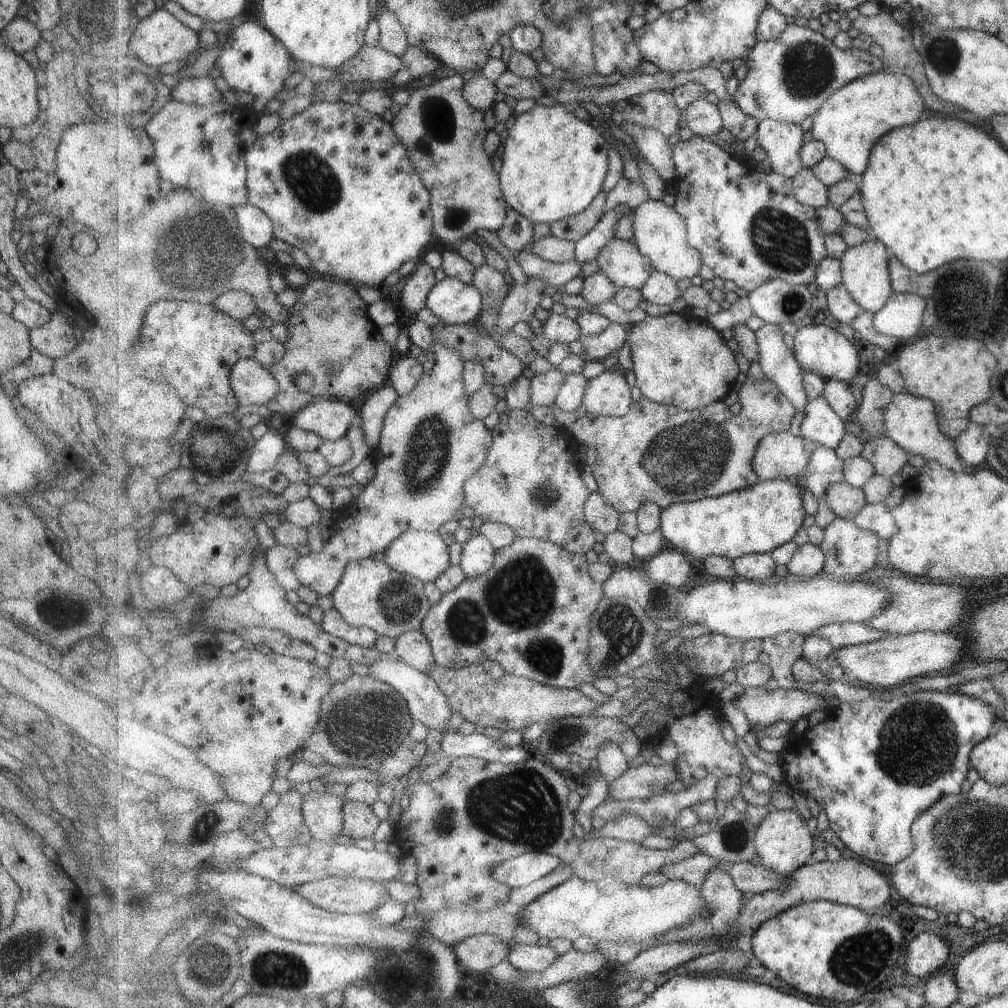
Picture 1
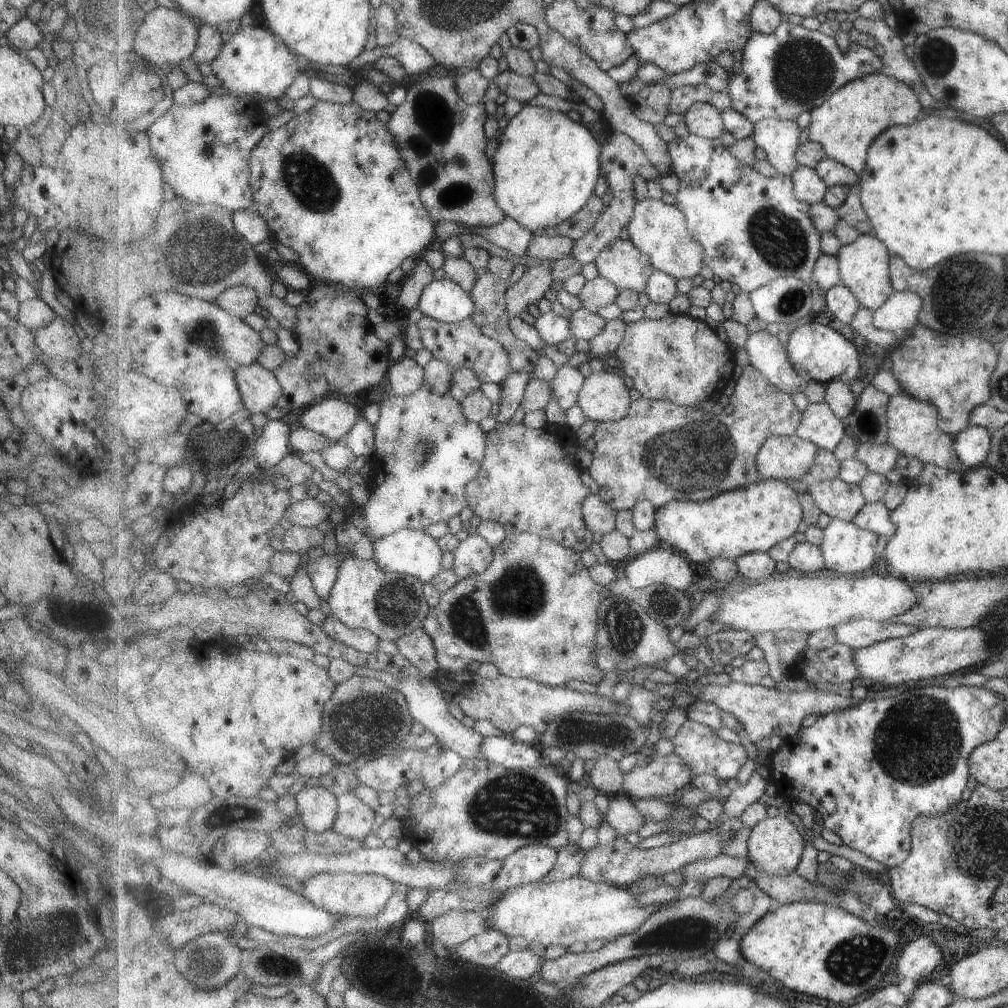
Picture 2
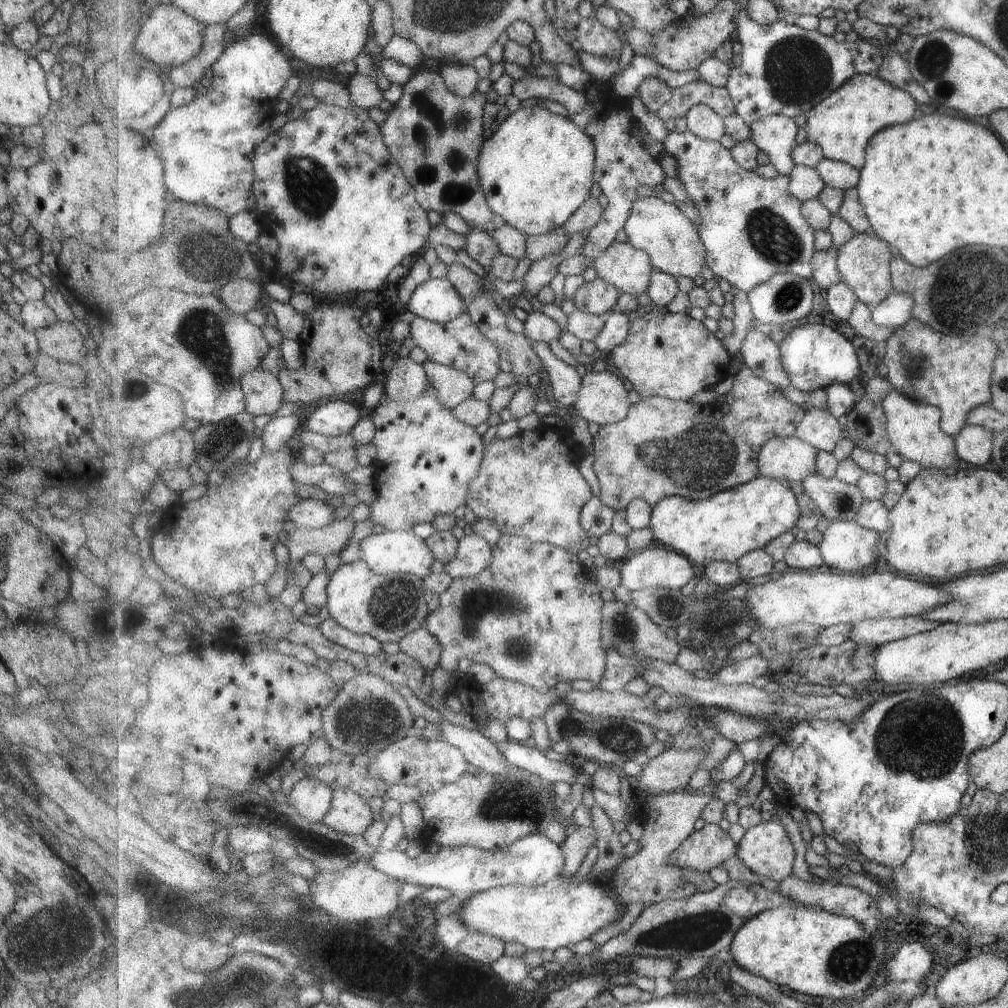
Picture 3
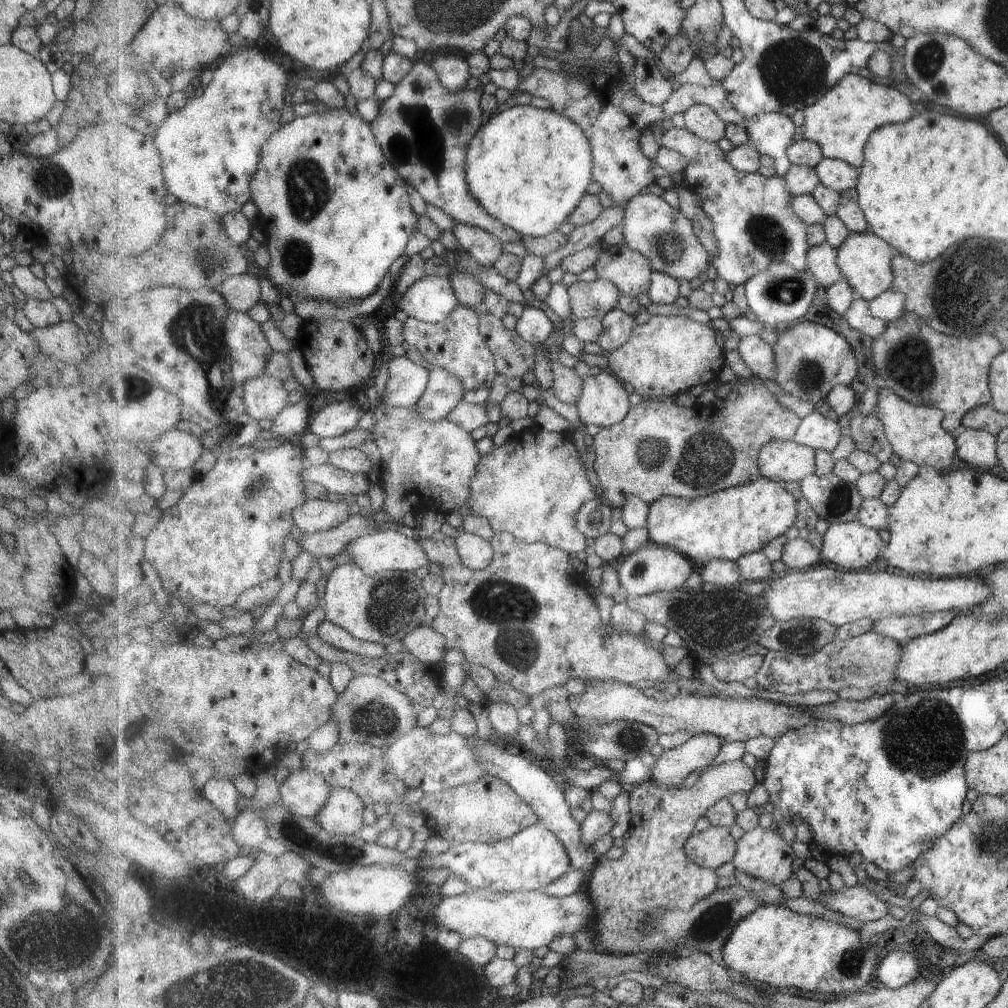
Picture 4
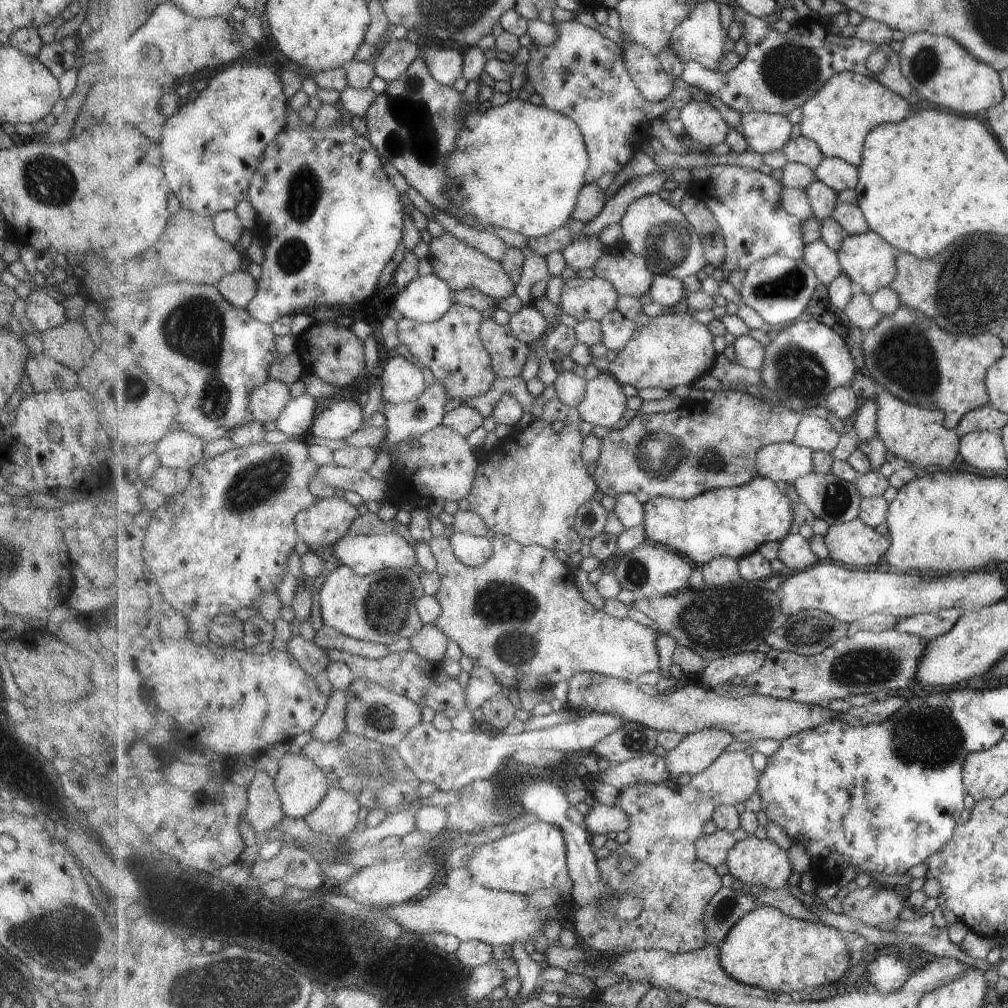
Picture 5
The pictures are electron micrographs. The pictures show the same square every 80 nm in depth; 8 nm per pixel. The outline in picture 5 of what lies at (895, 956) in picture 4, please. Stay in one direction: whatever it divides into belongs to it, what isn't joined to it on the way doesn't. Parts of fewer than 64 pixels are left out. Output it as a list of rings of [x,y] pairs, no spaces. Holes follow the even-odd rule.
[[[882,955],[867,965],[869,985],[873,985],[877,991],[891,994],[898,991],[912,976],[907,964],[895,956]]]

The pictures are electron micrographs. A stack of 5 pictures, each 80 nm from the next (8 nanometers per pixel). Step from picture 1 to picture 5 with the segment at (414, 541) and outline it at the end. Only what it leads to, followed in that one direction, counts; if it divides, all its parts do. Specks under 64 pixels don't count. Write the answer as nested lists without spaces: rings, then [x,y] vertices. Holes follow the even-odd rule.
[[[348,534],[334,544],[331,561],[338,566],[352,568],[358,575],[370,575],[388,568],[407,568],[417,564],[417,552],[404,537],[399,534]]]

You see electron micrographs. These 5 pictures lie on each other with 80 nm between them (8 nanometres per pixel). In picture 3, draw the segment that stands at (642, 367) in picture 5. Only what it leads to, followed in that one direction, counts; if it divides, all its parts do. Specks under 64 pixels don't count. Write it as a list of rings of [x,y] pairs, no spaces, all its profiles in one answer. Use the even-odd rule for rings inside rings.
[[[667,312],[649,320],[633,317],[626,343],[615,348],[609,357],[641,397],[687,401],[693,394],[709,390],[731,375],[729,366],[733,356],[702,321],[694,320],[687,313]]]

